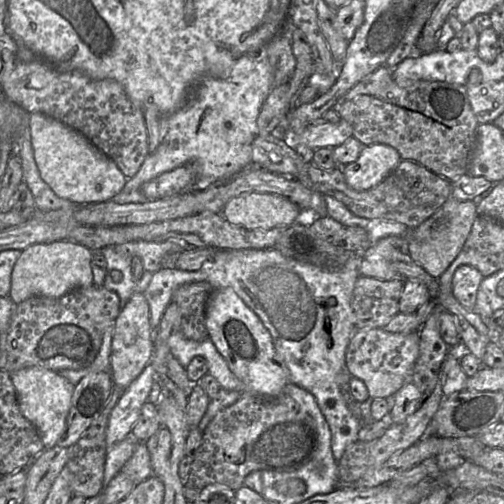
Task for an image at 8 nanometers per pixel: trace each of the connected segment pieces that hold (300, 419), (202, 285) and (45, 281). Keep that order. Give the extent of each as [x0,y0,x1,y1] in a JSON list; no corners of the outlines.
[[183,392,317,503],[170,281,214,341],[9,240,92,304]]

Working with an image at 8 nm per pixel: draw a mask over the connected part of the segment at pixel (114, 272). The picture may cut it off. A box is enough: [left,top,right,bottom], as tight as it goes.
[102,246,154,309]

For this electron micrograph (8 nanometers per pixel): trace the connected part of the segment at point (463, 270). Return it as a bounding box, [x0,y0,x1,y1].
[452,265,484,310]

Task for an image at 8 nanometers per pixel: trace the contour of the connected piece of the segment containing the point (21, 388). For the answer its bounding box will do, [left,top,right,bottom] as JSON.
[10,366,75,448]

